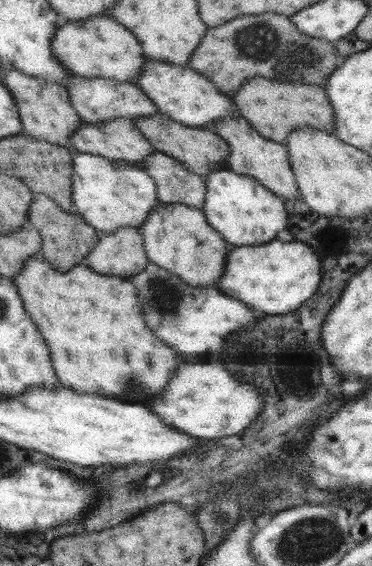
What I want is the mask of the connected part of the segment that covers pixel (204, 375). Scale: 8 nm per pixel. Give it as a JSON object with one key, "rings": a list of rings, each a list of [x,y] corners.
{"rings":[[[189,363],[178,365],[166,391],[147,401],[159,417],[171,427],[193,437],[229,437],[245,431],[264,407],[264,399],[256,387],[233,379],[221,363]]]}

